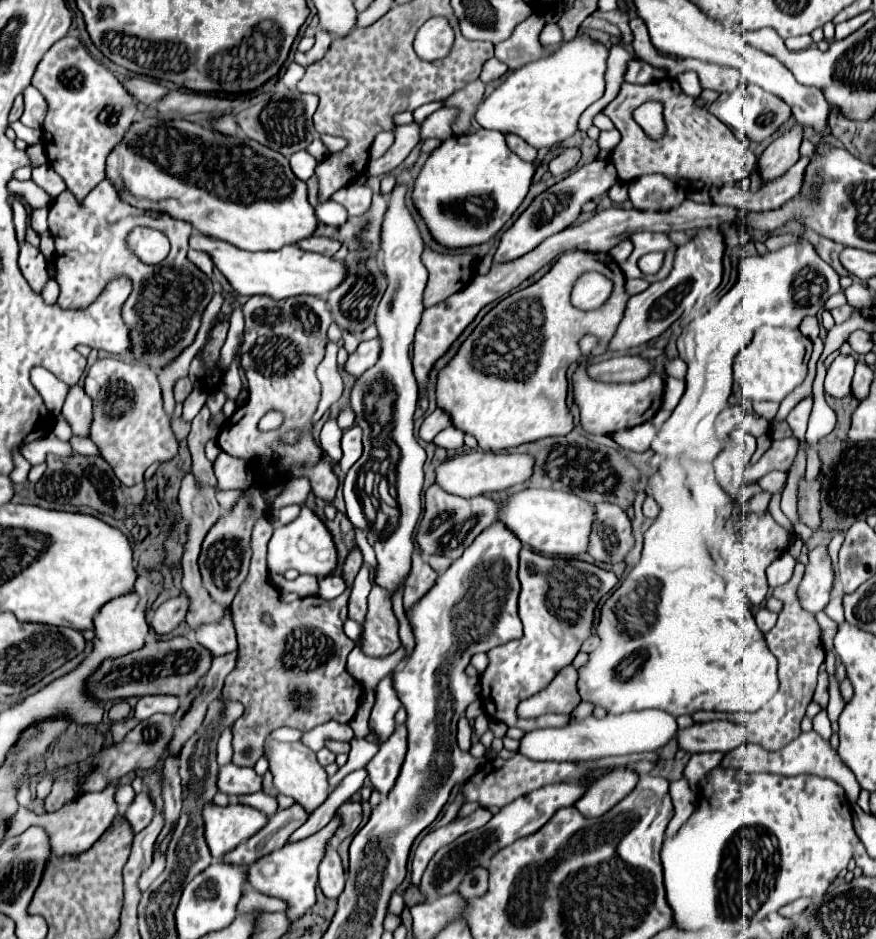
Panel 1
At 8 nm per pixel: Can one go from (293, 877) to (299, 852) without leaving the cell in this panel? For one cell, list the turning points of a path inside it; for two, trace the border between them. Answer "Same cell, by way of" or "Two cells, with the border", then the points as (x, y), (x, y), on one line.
Same cell, by way of (295, 864)

